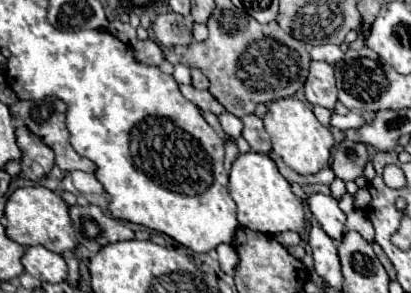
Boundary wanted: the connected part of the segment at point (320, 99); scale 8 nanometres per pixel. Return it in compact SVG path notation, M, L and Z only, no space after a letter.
M311 61L309 77L305 81L305 99L311 105L321 105L329 111L333 111L337 103L337 91L335 91L335 75L333 67L325 61Z

